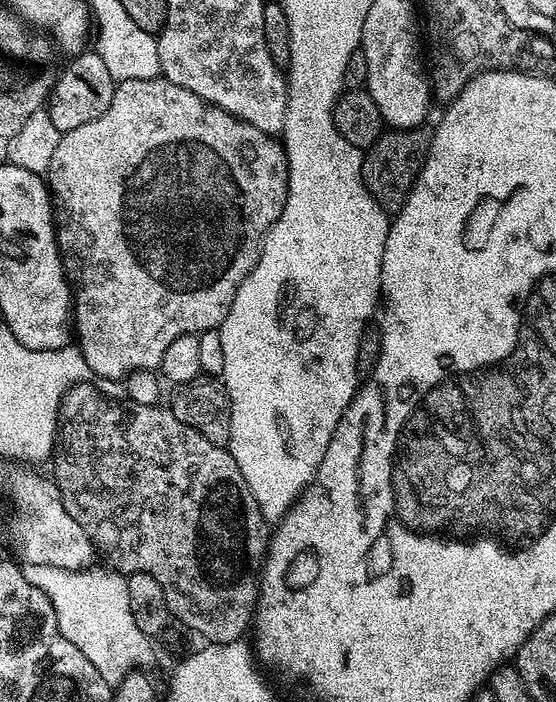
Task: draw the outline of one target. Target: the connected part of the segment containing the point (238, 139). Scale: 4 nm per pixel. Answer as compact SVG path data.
M136 78L117 83L110 106L106 106L106 111L94 118L94 122L86 122L78 126L78 130L61 135L46 173L46 183L55 208L56 245L60 248L60 261L72 290L74 336L80 339L80 355L86 358L86 366L93 377L123 381L131 373L159 369L162 354L174 338L219 329L234 302L238 286L258 262L264 236L282 214L288 193L288 159L283 143L275 135L258 130L245 120L237 120L226 110L206 103L198 94L174 86L169 80Z

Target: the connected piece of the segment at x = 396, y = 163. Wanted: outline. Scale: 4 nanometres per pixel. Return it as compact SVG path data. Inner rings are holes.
M423 127L397 128L385 131L371 148L364 152L364 161L360 176L364 180L366 190L378 202L384 212L395 214L400 211L410 194L416 175L424 165L428 153L429 133Z

